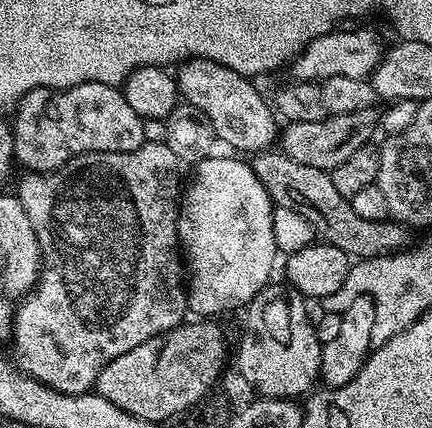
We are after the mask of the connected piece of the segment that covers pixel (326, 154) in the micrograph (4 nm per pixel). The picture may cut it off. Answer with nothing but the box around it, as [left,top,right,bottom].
[279,107,381,171]

